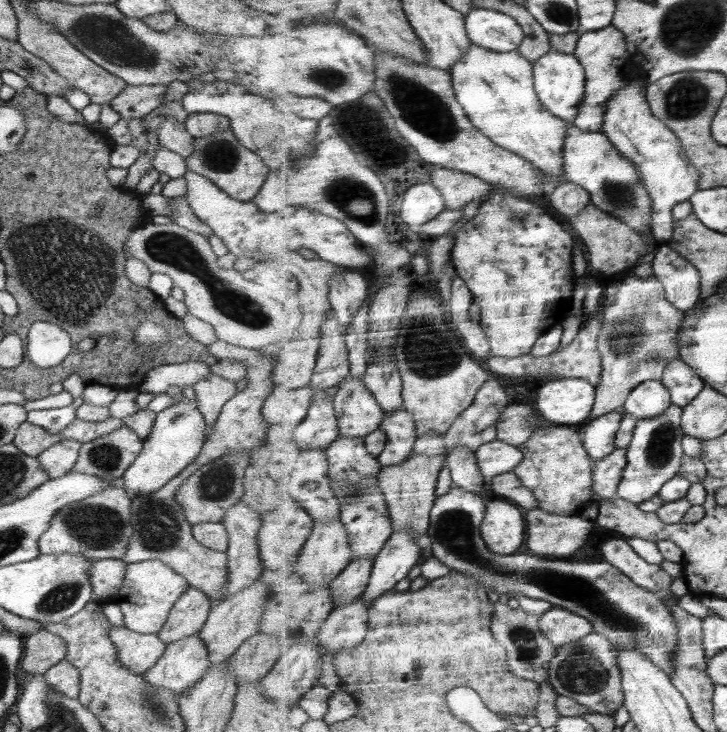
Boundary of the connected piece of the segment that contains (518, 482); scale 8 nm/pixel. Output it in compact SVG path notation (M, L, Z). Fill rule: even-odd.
M512 471L490 478L494 496L506 498L527 511L541 508L541 502L532 489L524 486L522 480Z

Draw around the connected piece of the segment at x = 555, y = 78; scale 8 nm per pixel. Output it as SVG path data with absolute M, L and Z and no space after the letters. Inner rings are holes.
M550 51L534 63L535 84L545 107L564 120L574 121L584 103L588 77L585 65L575 54Z

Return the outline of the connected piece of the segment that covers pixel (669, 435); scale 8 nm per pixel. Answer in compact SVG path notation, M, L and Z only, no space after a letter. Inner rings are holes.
M672 404L664 414L656 418L639 419L633 443L628 448L630 462L617 492L622 498L636 503L650 500L658 496L674 476L679 475L686 456L683 443L687 434L682 428L684 407Z

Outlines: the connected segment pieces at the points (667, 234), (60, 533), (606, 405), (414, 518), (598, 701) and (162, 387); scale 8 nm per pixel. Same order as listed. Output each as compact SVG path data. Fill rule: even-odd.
M634 72L632 74L632 80L627 82L609 103L609 112L602 131L617 145L621 155L630 158L638 167L642 183L646 185L654 201L654 234L659 245L667 244L673 239L676 230L672 210L676 208L676 204L691 201L702 190L702 172L690 163L690 157L685 152L677 132L653 113L647 93L642 89L642 82L646 88L649 86L644 81L644 76L636 75Z
M121 485L106 487L87 496L84 500L71 502L62 507L50 519L50 526L38 539L42 554L83 554L90 560L112 558L123 560L134 529L130 522L130 499Z
M629 275L618 291L616 302L601 311L603 329L598 341L605 371L590 420L623 408L637 386L654 379L662 380L669 364L683 359L677 338L690 314L677 308L666 293L665 284L656 275L648 278Z
M434 430L419 437L412 459L408 459L406 463L383 467L379 476L379 485L385 492L391 508L395 532L402 532L407 528L413 528L415 536L424 536L429 532L432 523L431 512L439 499L437 490L440 472L444 466L447 466L447 460L445 435Z
M595 631L576 643L559 647L558 656L550 663L550 684L560 695L570 695L596 713L613 716L625 706L626 697L618 656L620 652L609 638Z
M188 361L180 364L164 364L149 370L137 390L153 395L164 394L170 386L194 386L211 375L210 367L203 362Z

